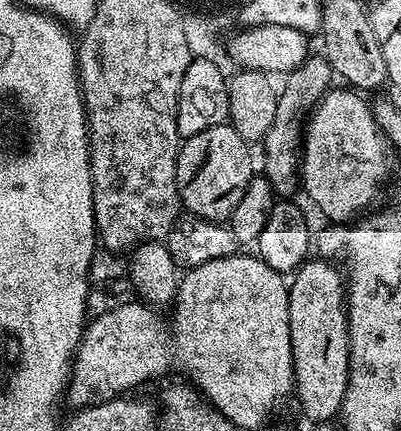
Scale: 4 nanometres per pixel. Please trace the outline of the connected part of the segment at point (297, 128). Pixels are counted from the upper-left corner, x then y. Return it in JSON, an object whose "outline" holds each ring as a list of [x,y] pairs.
{"outline":[[[314,53],[302,62],[296,70],[285,76],[278,92],[276,105],[276,121],[272,121],[272,129],[268,129],[265,139],[260,144],[260,150],[266,154],[266,171],[264,178],[268,180],[279,196],[286,197],[293,187],[300,183],[300,148],[304,134],[304,117],[318,106],[319,100],[331,90],[336,76],[325,54]]]}

